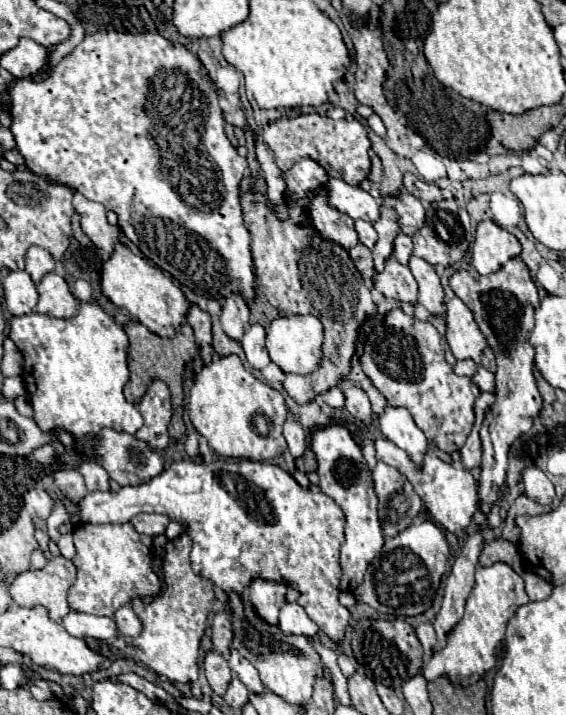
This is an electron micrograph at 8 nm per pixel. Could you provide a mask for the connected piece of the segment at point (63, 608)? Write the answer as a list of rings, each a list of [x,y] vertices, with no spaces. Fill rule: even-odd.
[[[58,556],[50,560],[42,570],[28,570],[20,574],[10,586],[12,598],[26,608],[44,606],[54,622],[60,622],[72,608],[68,606],[66,594],[76,580],[76,566]]]

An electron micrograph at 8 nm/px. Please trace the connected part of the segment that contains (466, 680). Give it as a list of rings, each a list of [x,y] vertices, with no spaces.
[[[494,562],[492,566],[480,566],[476,570],[476,586],[470,592],[462,620],[448,634],[446,648],[434,652],[432,658],[424,662],[422,676],[430,682],[440,678],[440,674],[448,674],[456,686],[476,684],[490,668],[496,666],[496,660],[502,652],[502,640],[506,630],[504,626],[514,616],[514,612],[528,602],[530,600],[524,592],[524,580],[512,570],[512,566],[504,562]]]

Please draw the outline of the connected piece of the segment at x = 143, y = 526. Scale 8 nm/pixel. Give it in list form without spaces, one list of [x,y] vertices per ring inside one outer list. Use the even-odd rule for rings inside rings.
[[[136,514],[130,524],[134,526],[136,532],[140,534],[148,534],[148,536],[158,536],[158,534],[164,534],[166,530],[166,524],[168,524],[168,516],[162,516],[162,514]]]

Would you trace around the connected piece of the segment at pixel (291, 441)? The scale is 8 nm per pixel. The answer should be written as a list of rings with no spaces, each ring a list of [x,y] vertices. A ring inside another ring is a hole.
[[[290,414],[284,424],[284,436],[286,436],[288,450],[290,450],[292,458],[300,458],[306,450],[306,432],[302,430],[302,426],[298,424],[294,414]]]

